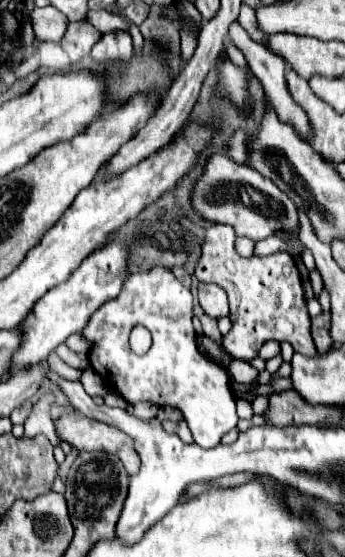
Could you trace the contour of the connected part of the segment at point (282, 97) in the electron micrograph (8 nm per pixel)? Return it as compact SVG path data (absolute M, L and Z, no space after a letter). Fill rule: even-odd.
M237 20L231 22L231 26L229 26L229 38L231 38L233 44L243 52L243 56L245 56L245 60L247 60L251 72L253 72L253 74L259 78L259 82L263 84L263 90L267 92L269 100L271 100L273 106L277 108L277 114L281 116L281 120L293 124L293 126L301 132L301 136L305 138L305 136L309 134L309 120L307 120L307 116L297 108L297 104L293 104L293 98L289 96L289 90L285 88L285 74L283 74L283 72L285 72L285 62L283 62L281 58L273 56L265 46L253 42L253 40L249 38L249 34L241 28L241 24L239 24Z

